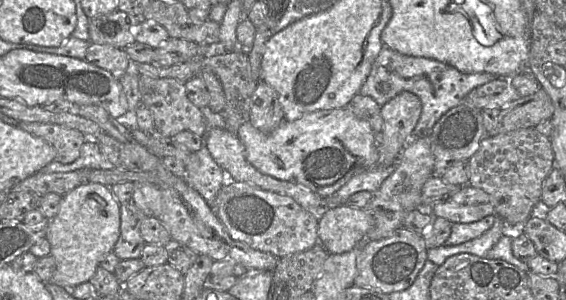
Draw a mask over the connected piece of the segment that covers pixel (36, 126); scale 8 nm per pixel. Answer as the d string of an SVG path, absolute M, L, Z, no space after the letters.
M19 121L17 127L51 144L56 151L55 160L60 163L72 163L80 155L84 135L77 129L52 123L24 121Z

